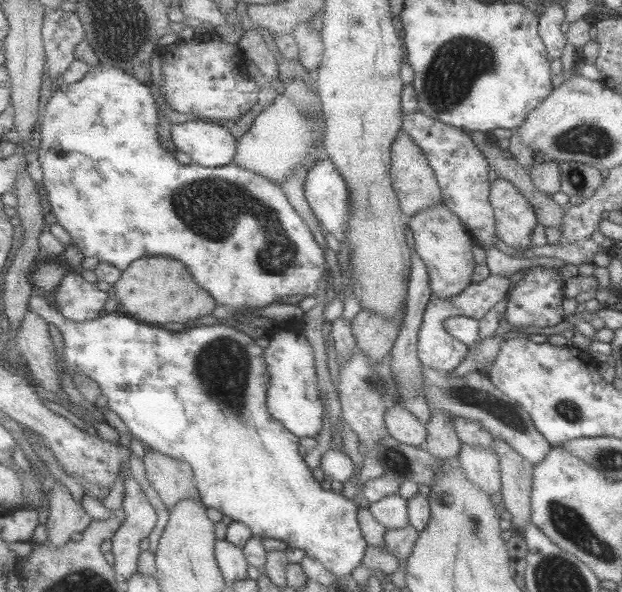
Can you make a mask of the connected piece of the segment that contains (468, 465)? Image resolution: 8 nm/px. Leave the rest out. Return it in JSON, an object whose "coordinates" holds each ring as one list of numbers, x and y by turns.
{"coordinates":[[462,443,458,460,469,480,489,496,501,491,502,476,495,449]]}

